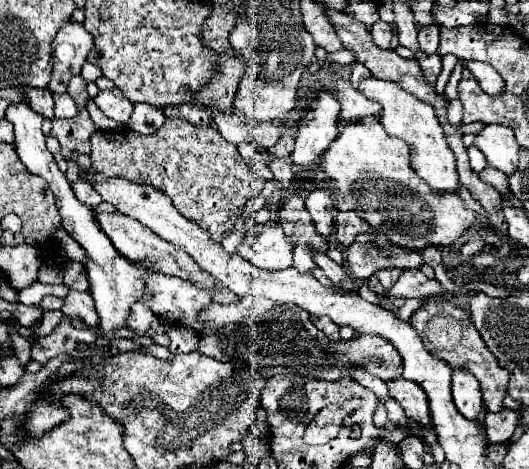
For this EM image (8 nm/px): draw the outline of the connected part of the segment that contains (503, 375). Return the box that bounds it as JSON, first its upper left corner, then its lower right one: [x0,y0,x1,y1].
[410,300,508,412]

